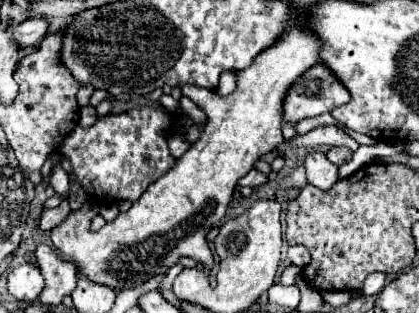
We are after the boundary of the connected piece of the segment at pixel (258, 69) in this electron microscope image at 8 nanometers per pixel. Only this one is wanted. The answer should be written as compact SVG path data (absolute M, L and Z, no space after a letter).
M294 24L284 38L264 50L252 66L238 72L238 88L228 98L218 96L214 90L184 84L180 88L182 96L188 96L208 116L204 138L192 144L170 172L150 184L128 212L118 214L100 230L90 230L92 218L99 214L99 205L88 202L80 210L70 212L70 216L52 230L56 250L68 254L68 258L78 264L78 270L92 282L110 288L136 288L152 276L170 270L180 256L190 256L212 268L214 262L206 242L206 228L210 230L222 220L234 198L238 180L252 170L254 162L280 146L282 100L294 78L302 76L304 70L318 62L318 52L318 38Z

